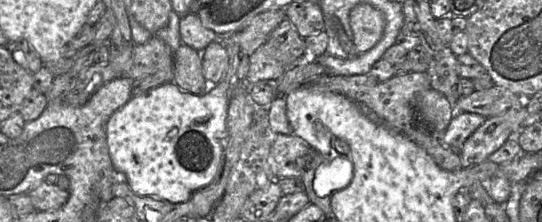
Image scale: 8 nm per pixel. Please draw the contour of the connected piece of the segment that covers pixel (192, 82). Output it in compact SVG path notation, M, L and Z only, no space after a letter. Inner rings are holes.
M182 44L174 53L173 82L183 91L202 95L209 89L203 74L202 54Z

